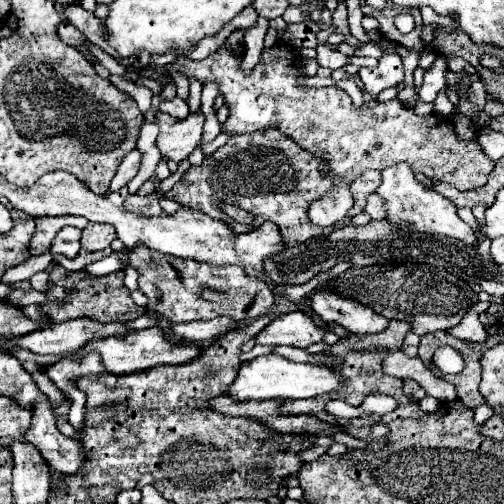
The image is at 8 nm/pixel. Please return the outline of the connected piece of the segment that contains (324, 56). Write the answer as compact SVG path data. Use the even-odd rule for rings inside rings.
M318 44L316 52L318 52L318 56L316 56L318 66L326 66L326 68L342 68L344 64L348 64L348 56L346 56L346 54L336 52L336 50L330 50L330 48L322 46L322 44Z

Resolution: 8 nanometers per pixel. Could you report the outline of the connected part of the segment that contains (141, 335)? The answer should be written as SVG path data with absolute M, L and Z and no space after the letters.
M152 326L152 328L128 332L124 336L110 336L110 338L104 338L104 340L92 340L86 346L82 346L76 352L76 356L84 358L90 352L98 352L100 354L106 372L110 372L110 374L132 374L132 372L142 372L142 370L148 370L148 368L154 368L154 366L162 366L162 364L184 364L184 362L190 362L190 360L194 360L200 354L200 348L194 346L194 344L184 346L184 344L178 344L174 340L168 340L158 326Z

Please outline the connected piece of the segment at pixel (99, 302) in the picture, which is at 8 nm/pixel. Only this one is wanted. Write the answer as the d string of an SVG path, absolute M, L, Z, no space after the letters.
M56 266L50 272L50 286L58 284L68 292L68 300L66 304L56 304L56 302L46 302L42 304L44 312L50 316L52 322L64 322L64 320L72 320L72 318L94 318L94 320L102 320L102 322L126 322L126 320L134 320L138 316L142 316L146 312L146 308L140 308L132 302L130 298L130 290L124 286L124 272L112 272L108 276L102 278L92 278L88 274L80 272L68 272L62 266Z

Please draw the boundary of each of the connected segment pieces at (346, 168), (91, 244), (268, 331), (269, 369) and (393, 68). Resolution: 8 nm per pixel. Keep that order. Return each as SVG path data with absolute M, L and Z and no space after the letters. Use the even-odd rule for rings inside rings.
M276 42L272 48L268 48L268 50L264 50L264 54L262 54L262 60L258 62L258 66L250 72L250 74L244 74L238 66L240 66L240 60L242 60L242 56L240 54L234 54L234 52L230 52L230 50L226 50L224 46L222 48L218 48L216 52L212 52L208 58L204 58L204 60L200 60L200 62L196 62L196 60L190 60L190 58L186 58L186 56L178 56L172 64L166 64L166 66L150 66L148 68L148 72L158 72L158 74L164 74L166 78L170 78L168 82L160 82L160 80L156 80L158 84L160 84L160 100L172 100L172 98L176 98L176 84L174 84L174 80L172 80L172 70L178 70L180 74L184 74L188 80L190 78L196 78L202 86L206 86L206 84L210 84L210 82L216 82L216 86L218 86L218 92L220 92L220 96L224 96L224 104L228 106L228 120L222 124L222 132L226 132L226 134L252 134L252 132L256 132L256 130L262 130L262 128L276 128L276 130L280 130L282 134L286 134L288 138L292 138L298 146L302 146L304 150L310 150L310 152L314 152L316 156L320 156L320 158L324 158L328 164L326 164L326 172L330 172L330 174L334 174L334 189L330 192L326 193L320 200L314 200L312 204L310 204L310 208L308 208L308 216L310 216L310 220L314 222L314 224L318 224L318 226L332 226L332 224L336 224L336 222L340 222L346 214L348 214L348 210L350 210L354 204L353 197L351 192L349 191L350 182L354 182L354 178L358 178L364 170L386 170L388 166L392 166L392 164L398 164L398 162L408 162L410 164L410 168L412 168L412 172L414 174L424 174L426 178L430 178L430 180L436 180L436 182L446 182L446 184L450 184L450 186L454 186L456 190L460 190L460 192L466 192L466 190L476 190L476 188L480 188L480 186L484 186L486 184L486 180L488 180L488 174L492 172L492 168L494 168L494 162L480 150L480 146L476 144L476 142L468 142L468 144L464 144L464 142L460 142L458 138L456 138L456 132L454 132L454 124L452 124L452 120L448 120L448 118L440 118L440 116L416 116L414 114L414 110L412 108L408 108L408 106L404 106L400 100L388 100L388 102L378 102L376 106L370 106L370 108L366 108L366 110L356 110L354 106L352 106L352 100L350 100L350 96L342 90L342 88L338 88L338 86L328 86L328 88L300 88L298 84L296 84L296 78L300 76L300 72L298 72L298 66L296 66L296 52L294 52L294 48L292 46L288 46L286 42Z
M88 222L88 226L82 230L82 238L80 244L84 250L88 252L96 252L96 250L104 250L110 246L110 242L116 238L116 232L110 224L96 224L96 222Z
M290 312L280 316L276 322L270 322L262 332L258 332L252 340L260 346L296 346L306 348L314 342L320 342L324 336L324 328L318 328L304 312Z
M268 354L268 356L258 356L254 360L242 362L236 380L228 386L226 394L232 400L244 402L244 400L296 400L296 398L314 398L328 394L332 390L340 388L340 376L338 372L326 368L326 366L316 366L316 364L294 364L282 356Z
M386 54L378 60L376 68L360 68L360 80L364 82L364 90L370 96L376 96L384 88L398 86L404 80L404 68L398 54Z

